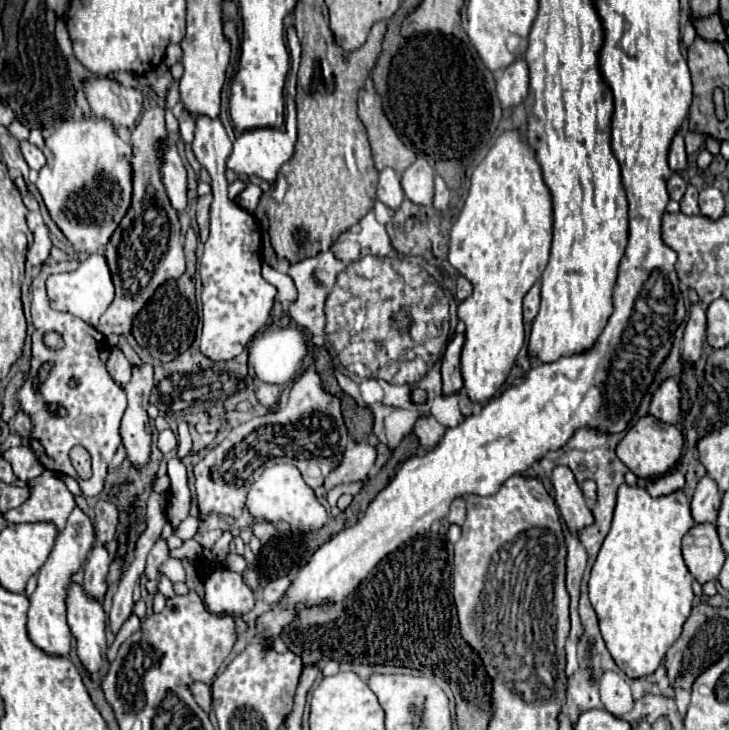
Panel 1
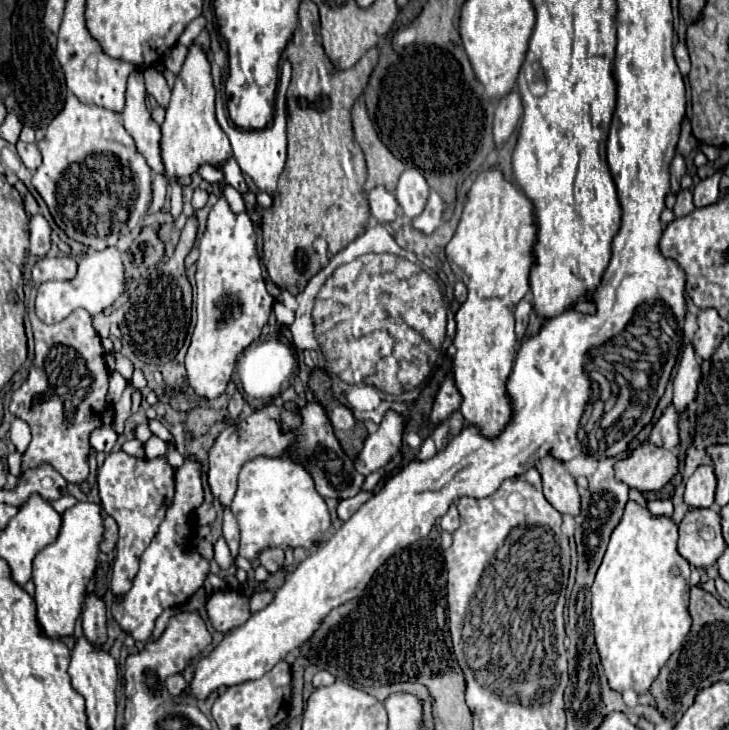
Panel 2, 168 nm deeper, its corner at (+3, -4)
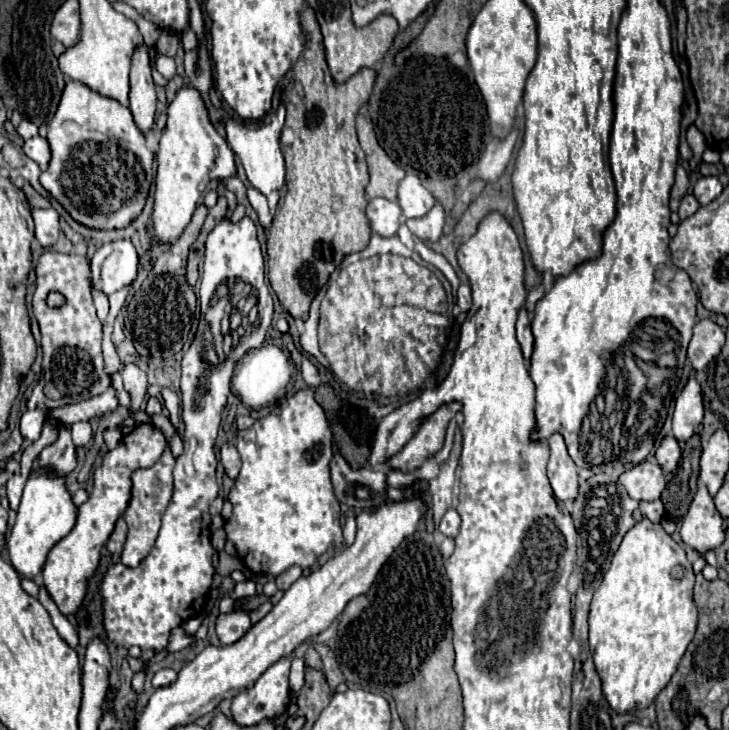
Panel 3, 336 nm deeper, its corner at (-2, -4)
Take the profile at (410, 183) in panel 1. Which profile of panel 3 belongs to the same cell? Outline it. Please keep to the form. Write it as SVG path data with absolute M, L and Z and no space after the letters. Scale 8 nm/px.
M408 174L396 188L396 204L400 204L402 208L402 222L398 232L407 232L408 226L404 224L404 220L416 220L422 218L434 204L436 200L432 198L432 194L422 186L422 182L418 180L418 176Z

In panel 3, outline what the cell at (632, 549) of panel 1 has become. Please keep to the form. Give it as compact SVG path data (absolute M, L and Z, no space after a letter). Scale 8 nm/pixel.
M644 518L622 540L618 552L612 558L610 570L604 574L600 588L594 592L588 626L590 626L590 650L596 672L602 680L602 694L614 712L624 714L630 710L642 710L654 702L660 690L666 688L672 674L678 668L694 632L698 612L692 598L694 572L692 564L680 544L676 544L660 524L652 524Z

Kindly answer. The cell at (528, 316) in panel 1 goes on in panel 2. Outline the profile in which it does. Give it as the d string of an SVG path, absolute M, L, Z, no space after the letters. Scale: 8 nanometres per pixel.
M525 298L517 304L517 310L515 310L515 320L517 320L515 334L517 334L517 338L519 338L519 340L523 338L523 334L525 334L525 330L527 330L531 308L533 308L533 306L531 306L531 302L529 302L529 300L525 300Z

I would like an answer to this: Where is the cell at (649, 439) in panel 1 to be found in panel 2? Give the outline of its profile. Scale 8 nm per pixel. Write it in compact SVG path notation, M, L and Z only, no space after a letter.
M641 442L627 458L615 464L617 480L639 492L661 490L677 474L677 456L671 450Z

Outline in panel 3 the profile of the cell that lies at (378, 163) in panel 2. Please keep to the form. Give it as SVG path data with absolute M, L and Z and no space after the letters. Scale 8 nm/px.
M366 114L356 116L356 128L358 128L358 142L366 154L366 164L370 172L370 182L366 186L366 196L368 200L372 198L386 198L386 200L396 200L396 188L400 180L404 178L404 170L396 166L388 154L380 148L374 132L372 132L372 122L368 120Z

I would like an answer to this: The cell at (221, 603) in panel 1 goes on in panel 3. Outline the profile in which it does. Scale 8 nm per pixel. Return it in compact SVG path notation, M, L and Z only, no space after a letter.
M246 612L220 614L216 622L216 634L224 646L238 642L250 628L252 628L252 622Z

